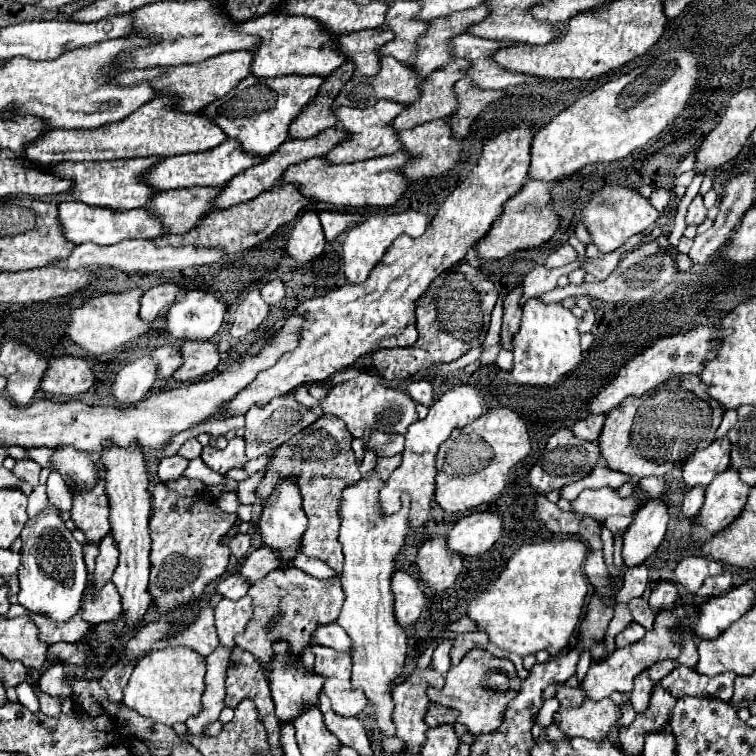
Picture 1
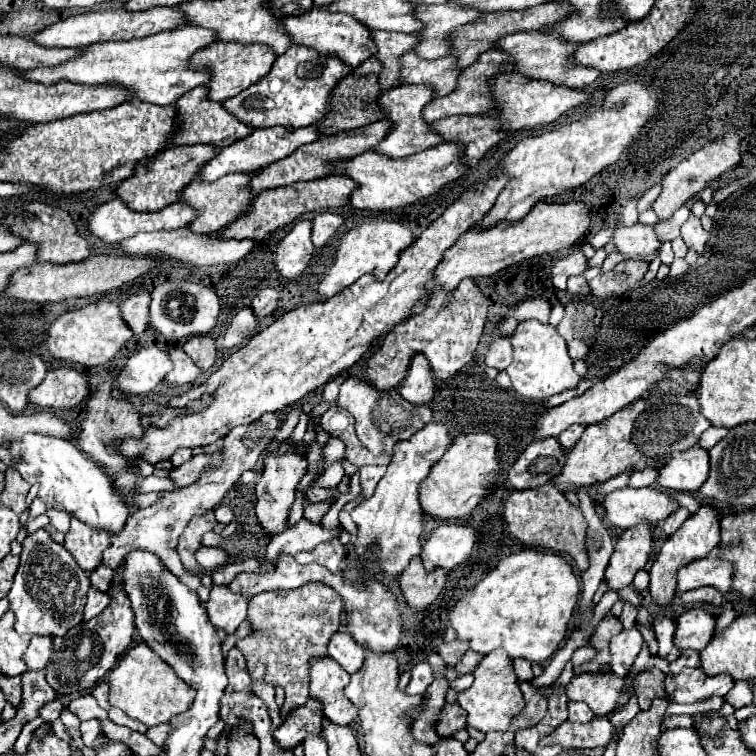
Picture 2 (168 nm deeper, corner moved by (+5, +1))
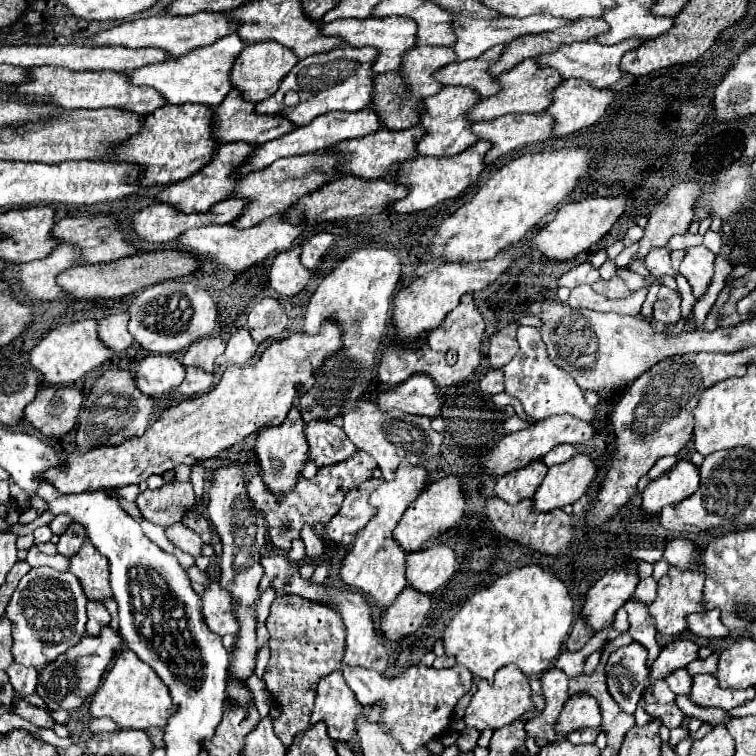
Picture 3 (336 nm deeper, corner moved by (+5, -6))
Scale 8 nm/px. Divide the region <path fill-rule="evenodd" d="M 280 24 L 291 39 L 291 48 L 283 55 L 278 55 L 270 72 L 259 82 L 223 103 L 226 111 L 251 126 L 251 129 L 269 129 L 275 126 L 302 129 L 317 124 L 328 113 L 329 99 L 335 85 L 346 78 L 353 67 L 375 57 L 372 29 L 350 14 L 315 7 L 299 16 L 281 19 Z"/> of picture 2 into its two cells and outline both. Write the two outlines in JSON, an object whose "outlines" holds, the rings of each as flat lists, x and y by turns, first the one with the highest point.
{"outlines":[[[315,7,299,16,281,19,280,24,283,25,283,31,290,37,293,45,308,46,323,57,335,54,335,57,343,60,348,66,357,67,368,58,375,57,376,47,371,39,372,29,350,14,330,12,325,7]],[[291,45,283,55,278,55,270,72,238,96,228,98,223,105,226,111,251,129,283,128,302,129,317,124,329,110,329,99,335,85,353,71,343,60,328,54,325,57,308,46]]]}

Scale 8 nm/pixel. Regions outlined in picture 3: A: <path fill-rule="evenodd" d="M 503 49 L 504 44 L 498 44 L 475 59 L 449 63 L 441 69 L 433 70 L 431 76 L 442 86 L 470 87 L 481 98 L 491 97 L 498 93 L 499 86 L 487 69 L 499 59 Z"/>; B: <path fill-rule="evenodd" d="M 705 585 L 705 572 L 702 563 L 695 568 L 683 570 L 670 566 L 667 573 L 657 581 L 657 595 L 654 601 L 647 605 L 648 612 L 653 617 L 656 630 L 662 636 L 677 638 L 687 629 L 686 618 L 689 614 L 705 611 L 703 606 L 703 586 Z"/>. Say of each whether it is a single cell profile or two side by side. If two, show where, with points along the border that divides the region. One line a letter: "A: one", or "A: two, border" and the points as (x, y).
A: one
B: one

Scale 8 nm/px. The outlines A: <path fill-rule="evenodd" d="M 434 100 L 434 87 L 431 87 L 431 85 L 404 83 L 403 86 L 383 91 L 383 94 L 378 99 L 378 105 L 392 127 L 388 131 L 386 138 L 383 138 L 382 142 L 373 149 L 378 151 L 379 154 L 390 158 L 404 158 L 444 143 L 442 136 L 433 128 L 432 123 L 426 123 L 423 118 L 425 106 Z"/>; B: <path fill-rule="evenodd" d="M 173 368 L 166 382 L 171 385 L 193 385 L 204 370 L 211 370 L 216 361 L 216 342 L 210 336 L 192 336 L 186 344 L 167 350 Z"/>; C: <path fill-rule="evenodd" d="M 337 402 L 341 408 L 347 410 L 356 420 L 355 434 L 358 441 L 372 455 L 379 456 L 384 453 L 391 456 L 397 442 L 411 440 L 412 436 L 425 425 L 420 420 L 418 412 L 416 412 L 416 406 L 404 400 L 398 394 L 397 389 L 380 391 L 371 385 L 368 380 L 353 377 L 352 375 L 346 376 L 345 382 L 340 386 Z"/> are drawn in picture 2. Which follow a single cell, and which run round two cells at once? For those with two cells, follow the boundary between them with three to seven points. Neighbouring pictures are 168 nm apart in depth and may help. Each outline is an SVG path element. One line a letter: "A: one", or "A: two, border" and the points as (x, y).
A: one
B: two, border (181, 345), (183, 350), (202, 370)
C: one

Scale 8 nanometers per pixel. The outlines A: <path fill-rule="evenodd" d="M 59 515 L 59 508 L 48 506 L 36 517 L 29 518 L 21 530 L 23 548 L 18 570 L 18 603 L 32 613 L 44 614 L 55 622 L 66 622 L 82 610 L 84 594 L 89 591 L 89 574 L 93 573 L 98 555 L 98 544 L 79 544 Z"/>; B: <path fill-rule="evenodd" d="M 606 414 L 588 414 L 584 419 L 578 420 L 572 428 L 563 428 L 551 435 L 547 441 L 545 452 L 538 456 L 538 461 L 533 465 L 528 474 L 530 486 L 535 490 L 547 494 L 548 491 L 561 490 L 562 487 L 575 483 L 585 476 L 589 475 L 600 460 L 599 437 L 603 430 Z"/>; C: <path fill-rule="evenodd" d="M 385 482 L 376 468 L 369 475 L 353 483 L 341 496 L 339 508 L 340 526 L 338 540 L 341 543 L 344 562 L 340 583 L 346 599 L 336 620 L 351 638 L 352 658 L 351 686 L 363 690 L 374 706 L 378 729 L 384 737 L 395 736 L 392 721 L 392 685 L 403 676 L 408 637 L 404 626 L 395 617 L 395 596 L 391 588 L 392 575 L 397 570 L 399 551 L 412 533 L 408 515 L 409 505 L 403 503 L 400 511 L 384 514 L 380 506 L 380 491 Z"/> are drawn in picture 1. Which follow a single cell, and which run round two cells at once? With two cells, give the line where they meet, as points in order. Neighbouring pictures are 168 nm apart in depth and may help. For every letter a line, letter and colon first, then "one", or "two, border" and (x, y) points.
A: two, border (82, 545), (83, 560), (88, 574)
B: two, border (572, 428), (571, 431), (577, 437), (597, 441)
C: one

